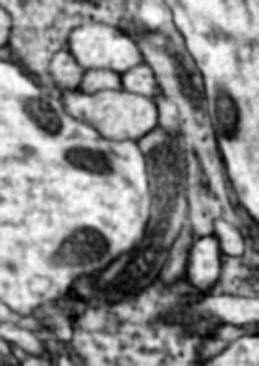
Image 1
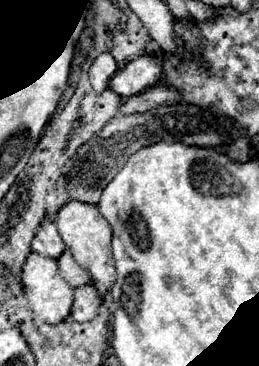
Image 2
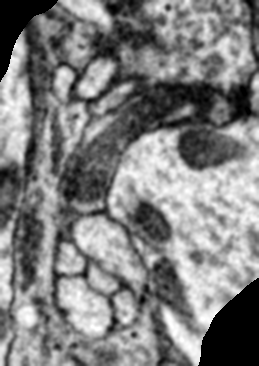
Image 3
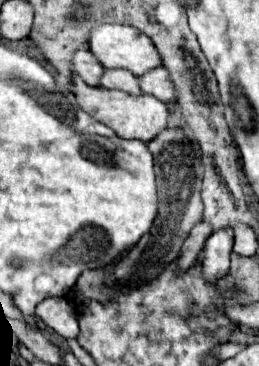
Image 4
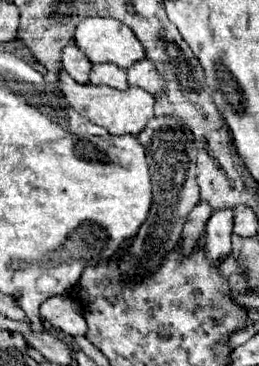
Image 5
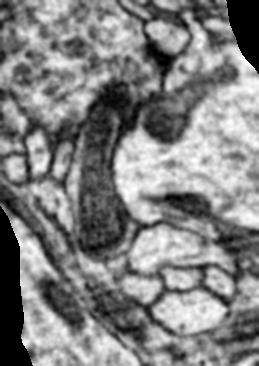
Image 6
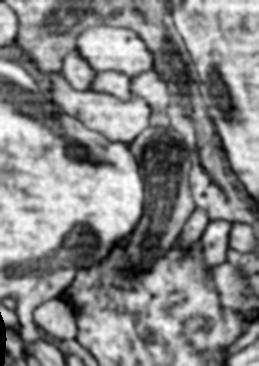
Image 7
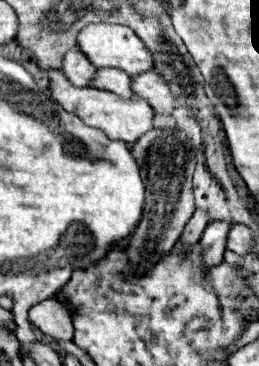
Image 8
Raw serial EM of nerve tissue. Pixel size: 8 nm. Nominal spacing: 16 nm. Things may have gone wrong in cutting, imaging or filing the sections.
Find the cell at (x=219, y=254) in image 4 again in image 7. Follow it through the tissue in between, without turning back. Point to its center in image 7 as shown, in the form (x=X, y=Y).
(x=215, y=241)

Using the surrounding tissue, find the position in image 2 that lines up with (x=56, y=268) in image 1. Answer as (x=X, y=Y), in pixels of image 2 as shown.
(x=244, y=183)

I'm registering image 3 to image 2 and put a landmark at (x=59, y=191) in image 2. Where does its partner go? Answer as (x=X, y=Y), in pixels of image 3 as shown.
(x=65, y=211)

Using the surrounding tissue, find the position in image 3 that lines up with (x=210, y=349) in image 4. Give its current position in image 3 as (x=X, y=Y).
(x=143, y=0)

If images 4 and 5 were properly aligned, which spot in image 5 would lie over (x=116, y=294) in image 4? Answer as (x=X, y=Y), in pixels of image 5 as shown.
(x=121, y=290)

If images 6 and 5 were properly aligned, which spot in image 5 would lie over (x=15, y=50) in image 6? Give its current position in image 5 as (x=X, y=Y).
(x=217, y=341)

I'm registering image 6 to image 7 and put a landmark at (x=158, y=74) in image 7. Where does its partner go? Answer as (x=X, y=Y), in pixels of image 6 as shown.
(x=136, y=303)

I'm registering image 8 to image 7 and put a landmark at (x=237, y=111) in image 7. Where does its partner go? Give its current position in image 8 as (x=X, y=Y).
(x=243, y=108)

